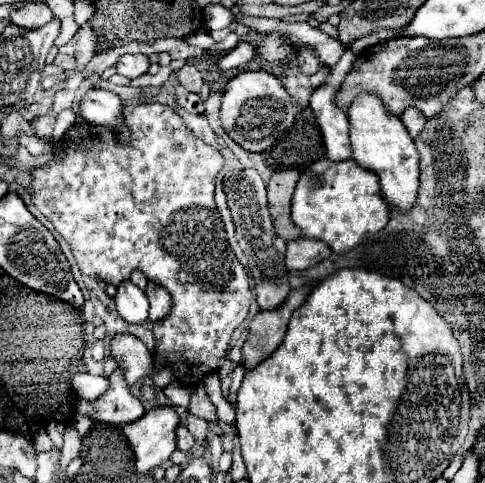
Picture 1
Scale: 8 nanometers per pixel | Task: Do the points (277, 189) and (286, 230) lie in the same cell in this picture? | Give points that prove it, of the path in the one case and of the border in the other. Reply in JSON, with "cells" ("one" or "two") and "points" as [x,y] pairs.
{"cells":"one","points":[[280,210]]}

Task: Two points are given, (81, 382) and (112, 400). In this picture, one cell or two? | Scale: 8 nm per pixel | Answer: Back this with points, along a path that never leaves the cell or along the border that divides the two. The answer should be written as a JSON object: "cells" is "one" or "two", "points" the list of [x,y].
{"cells":"two","points":[[77,397],[82,397],[89,401],[97,400],[101,395],[104,395],[109,390],[109,377]]}

